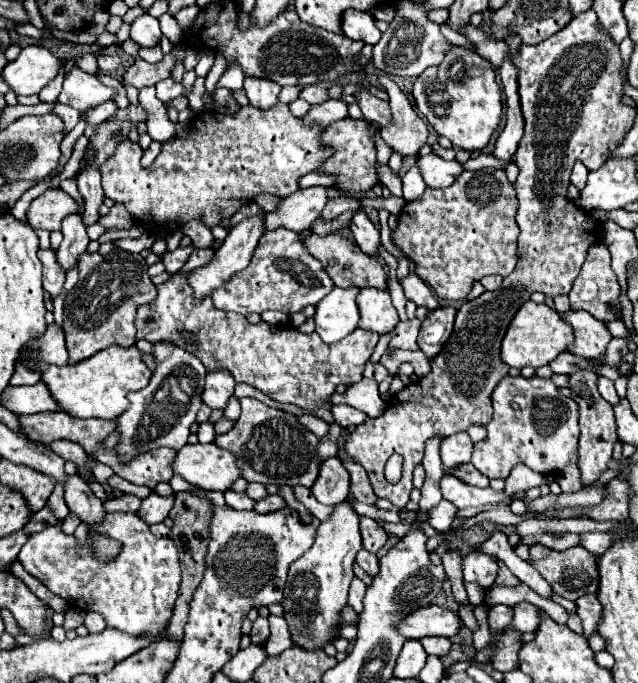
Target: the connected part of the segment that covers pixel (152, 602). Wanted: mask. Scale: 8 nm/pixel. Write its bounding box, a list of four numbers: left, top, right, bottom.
[18,513,180,641]

